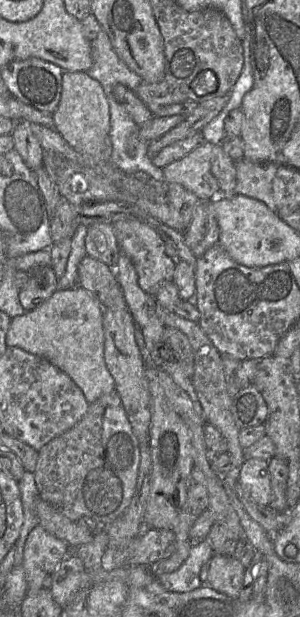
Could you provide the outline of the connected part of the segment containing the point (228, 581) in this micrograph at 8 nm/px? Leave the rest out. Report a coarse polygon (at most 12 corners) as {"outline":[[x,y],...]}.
{"outline":[[214,554],[207,583],[238,598],[245,567],[234,556]]}

